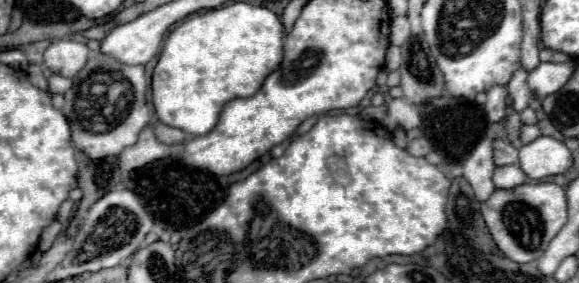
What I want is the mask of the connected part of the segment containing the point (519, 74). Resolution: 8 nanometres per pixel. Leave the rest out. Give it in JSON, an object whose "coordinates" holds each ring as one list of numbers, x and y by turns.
{"coordinates":[[520,67,520,69,516,69,514,71,514,75,512,75,512,79,508,81,508,93,510,93,510,97,512,97,512,101,514,101,514,109,520,113,522,109,526,109,528,107,528,103,530,103,530,99,532,99,532,93,530,93,530,89,528,89,528,85,526,85,526,71]]}

